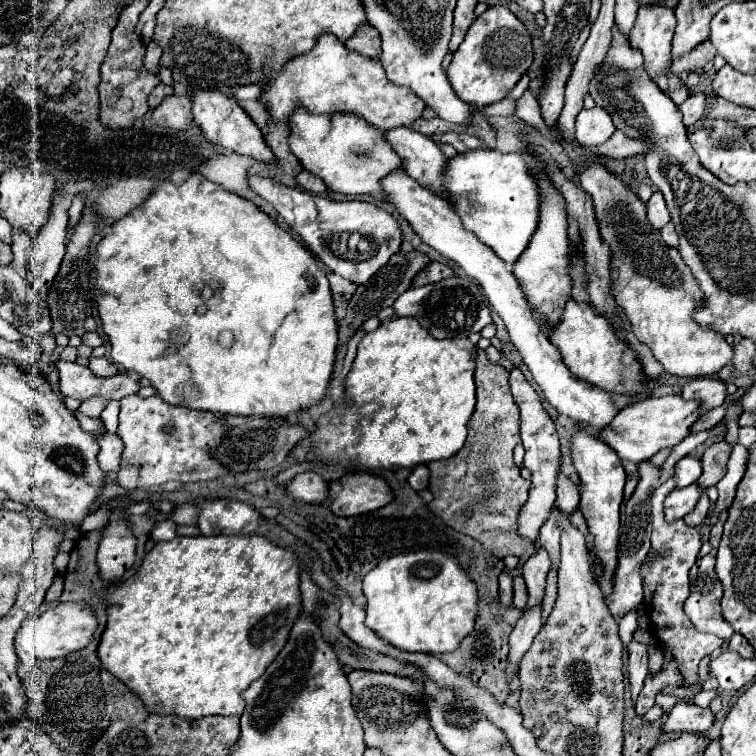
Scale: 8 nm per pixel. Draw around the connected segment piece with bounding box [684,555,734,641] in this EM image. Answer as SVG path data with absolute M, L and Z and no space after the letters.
M700 557L690 569L690 597L684 603L684 611L698 631L712 633L728 641L734 629L722 617L720 599L722 583L714 573L714 557Z

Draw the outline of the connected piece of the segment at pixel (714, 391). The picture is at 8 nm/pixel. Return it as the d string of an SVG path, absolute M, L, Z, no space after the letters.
M700 377L692 379L682 389L682 399L698 401L698 413L708 413L714 407L720 407L726 399L726 387L716 377Z

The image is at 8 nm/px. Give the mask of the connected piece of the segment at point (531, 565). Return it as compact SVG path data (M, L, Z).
M538 549L536 555L532 555L522 565L522 577L528 585L528 603L524 611L530 611L536 605L542 605L544 599L544 587L546 587L546 573L550 569L550 557L546 549Z

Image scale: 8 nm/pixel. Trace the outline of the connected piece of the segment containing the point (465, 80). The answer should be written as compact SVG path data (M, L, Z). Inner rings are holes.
M494 5L478 15L468 29L448 67L448 81L462 101L484 107L504 99L508 91L518 83L518 79L528 71L532 59L534 53L528 29L508 7Z

